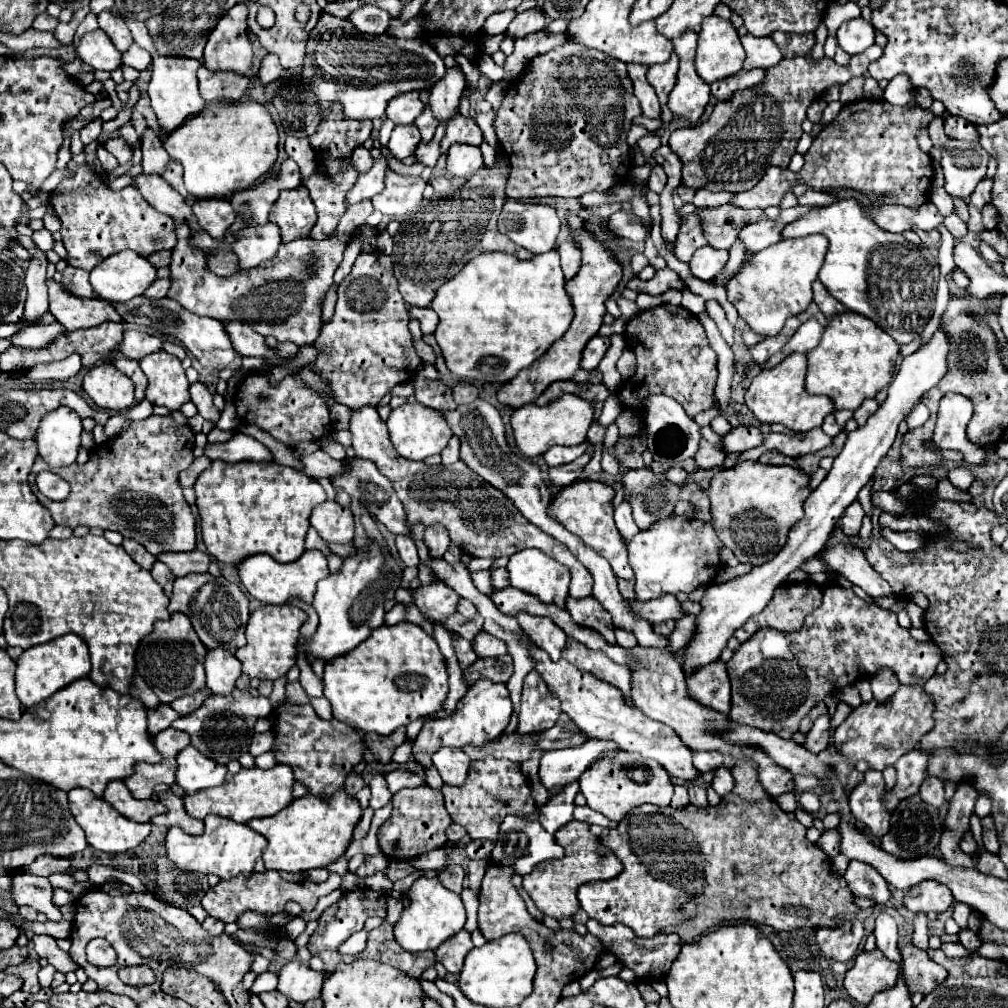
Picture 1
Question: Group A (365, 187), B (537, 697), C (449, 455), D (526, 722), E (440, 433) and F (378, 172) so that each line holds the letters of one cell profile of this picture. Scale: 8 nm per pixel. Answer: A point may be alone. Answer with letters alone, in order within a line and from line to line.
A F
B D
C
E

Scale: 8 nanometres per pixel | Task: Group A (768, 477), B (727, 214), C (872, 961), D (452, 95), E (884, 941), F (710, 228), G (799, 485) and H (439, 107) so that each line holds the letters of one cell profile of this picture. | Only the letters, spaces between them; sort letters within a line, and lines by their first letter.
A G
B F
C
D H
E

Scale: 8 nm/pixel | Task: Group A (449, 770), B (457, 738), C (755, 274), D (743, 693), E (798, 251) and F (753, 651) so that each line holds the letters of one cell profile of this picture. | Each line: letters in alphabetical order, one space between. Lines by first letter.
A
B
C E
D F

